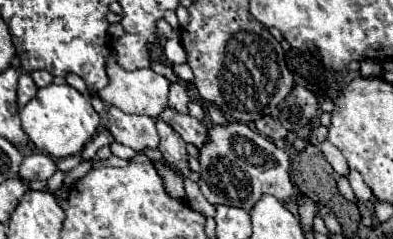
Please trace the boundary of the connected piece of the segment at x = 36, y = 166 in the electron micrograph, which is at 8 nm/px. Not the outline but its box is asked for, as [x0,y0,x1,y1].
[19,154,55,180]

